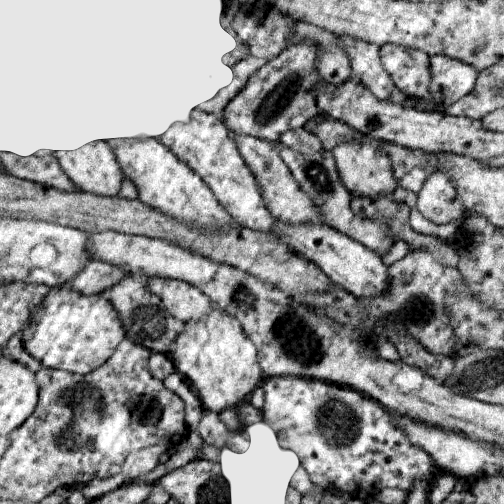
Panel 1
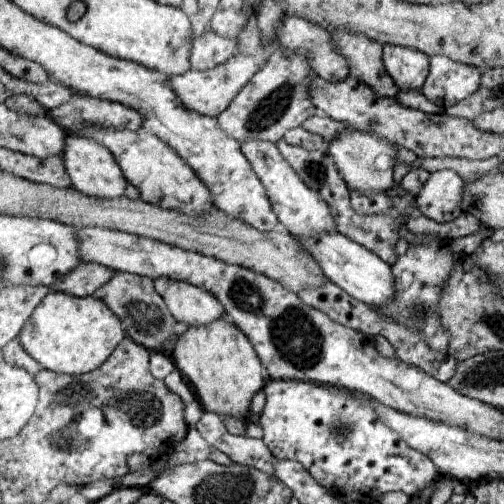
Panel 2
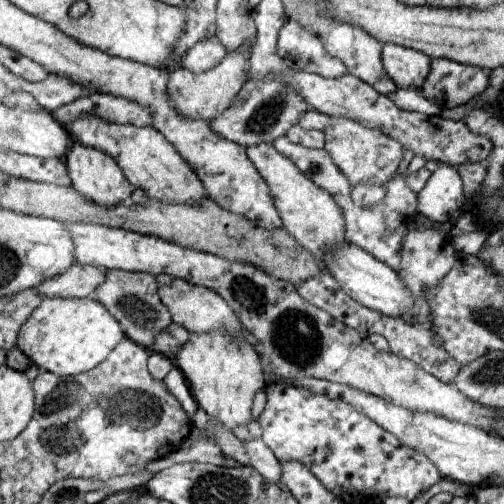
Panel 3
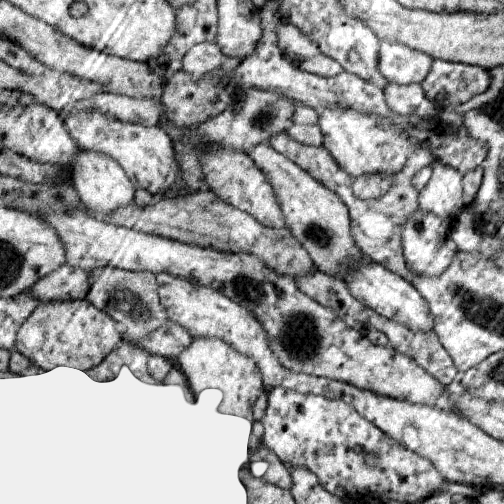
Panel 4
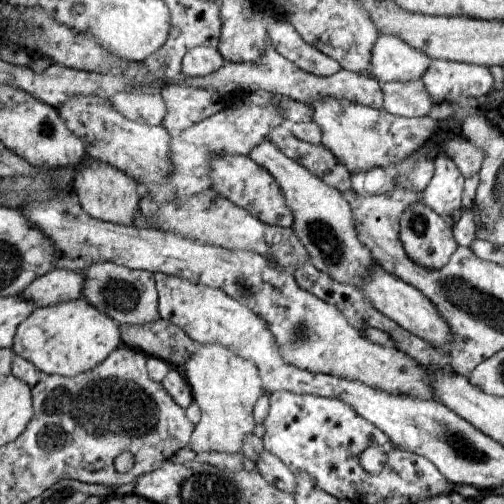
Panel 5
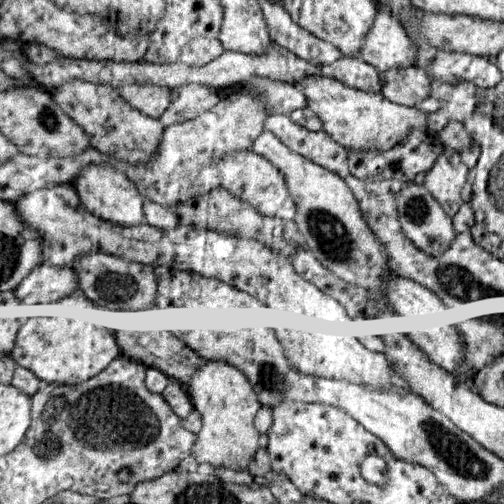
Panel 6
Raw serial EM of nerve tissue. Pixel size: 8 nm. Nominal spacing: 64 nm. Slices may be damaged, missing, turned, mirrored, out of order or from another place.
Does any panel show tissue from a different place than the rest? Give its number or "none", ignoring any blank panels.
none

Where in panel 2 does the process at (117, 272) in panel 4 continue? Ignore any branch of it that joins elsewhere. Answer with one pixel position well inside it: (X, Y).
(149, 321)

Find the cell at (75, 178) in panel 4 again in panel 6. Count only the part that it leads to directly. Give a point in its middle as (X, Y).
(107, 193)

